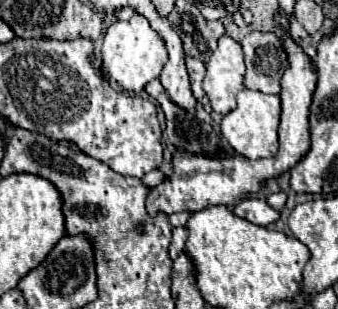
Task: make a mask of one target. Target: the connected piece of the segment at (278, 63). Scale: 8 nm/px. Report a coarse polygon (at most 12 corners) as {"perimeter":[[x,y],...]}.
{"perimeter":[[275,32],[241,38],[245,88],[281,92],[287,52]]}

